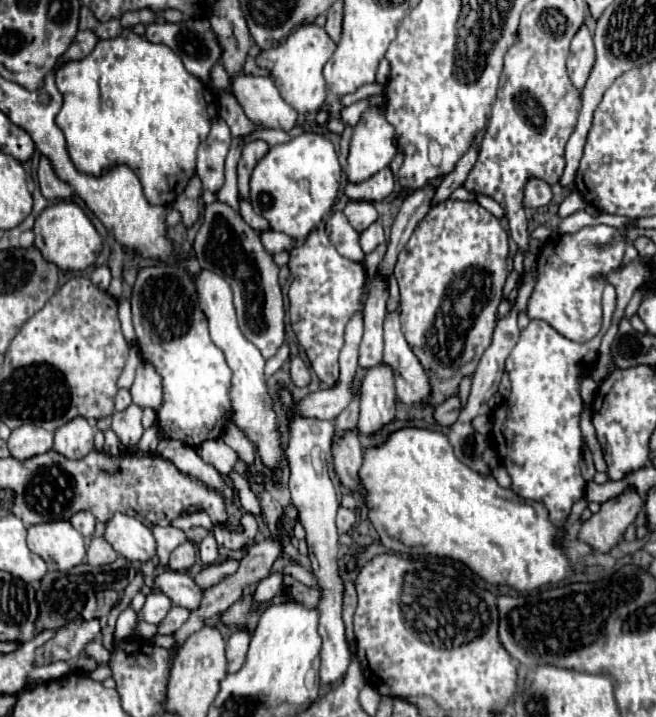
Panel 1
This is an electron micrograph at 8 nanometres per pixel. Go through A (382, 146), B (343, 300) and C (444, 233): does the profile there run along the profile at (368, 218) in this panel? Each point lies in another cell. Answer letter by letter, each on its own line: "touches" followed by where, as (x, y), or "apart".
A: apart
B: apart
C: apart

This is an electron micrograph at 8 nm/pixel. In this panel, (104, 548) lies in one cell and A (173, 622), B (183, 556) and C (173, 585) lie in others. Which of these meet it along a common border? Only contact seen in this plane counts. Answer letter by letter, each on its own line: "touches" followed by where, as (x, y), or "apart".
A: apart
B: apart
C: apart

